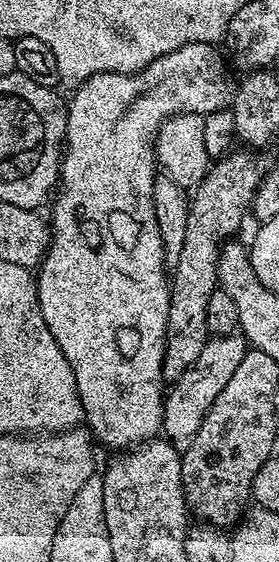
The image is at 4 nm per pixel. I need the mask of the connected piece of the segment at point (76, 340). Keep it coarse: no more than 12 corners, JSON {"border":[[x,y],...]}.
{"border":[[183,45],[72,92],[37,300],[98,444],[165,421],[155,144],[233,102]]}

